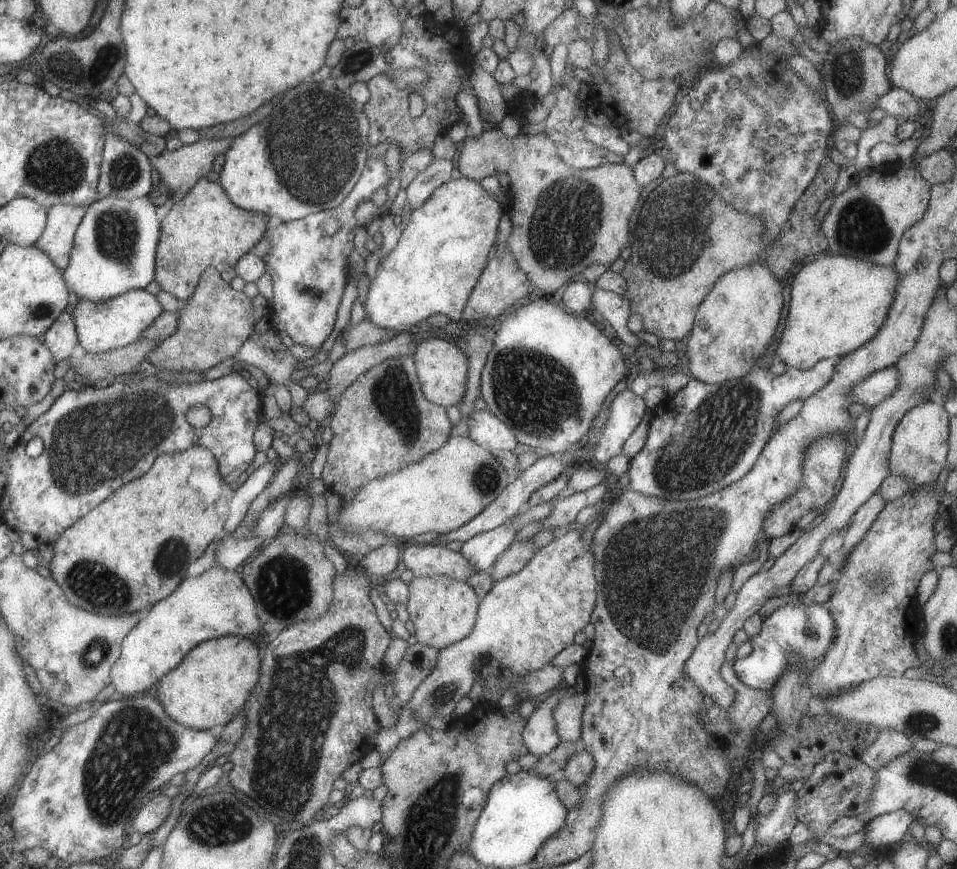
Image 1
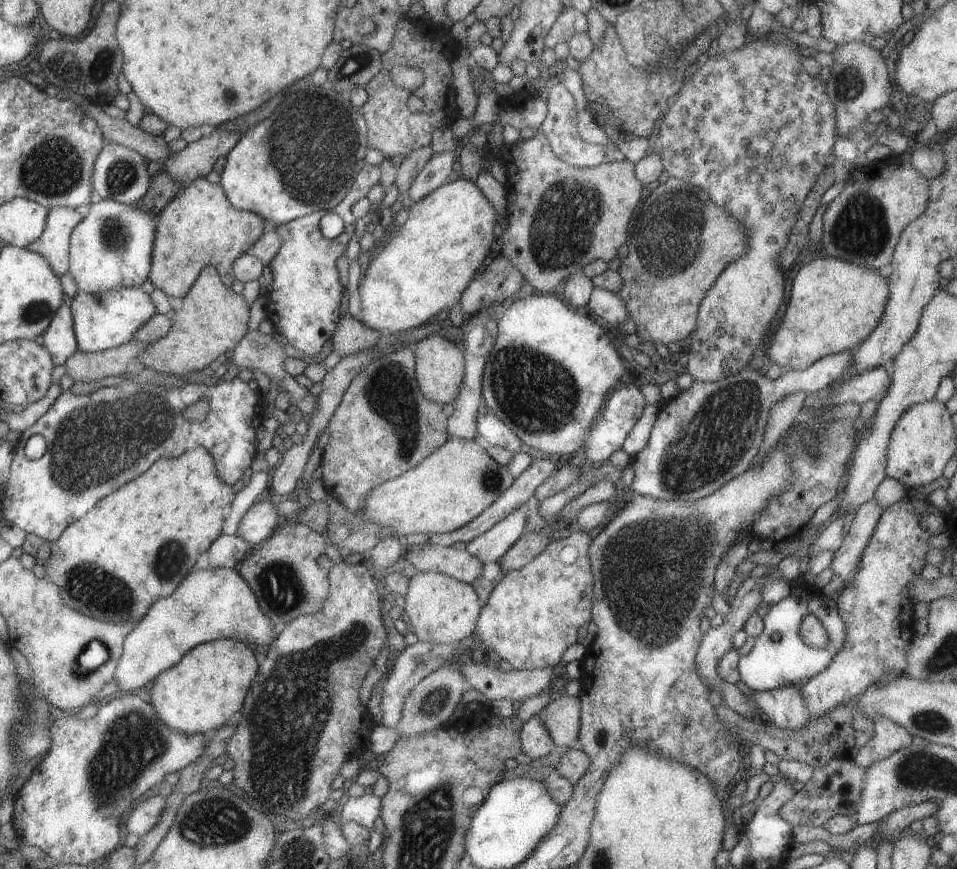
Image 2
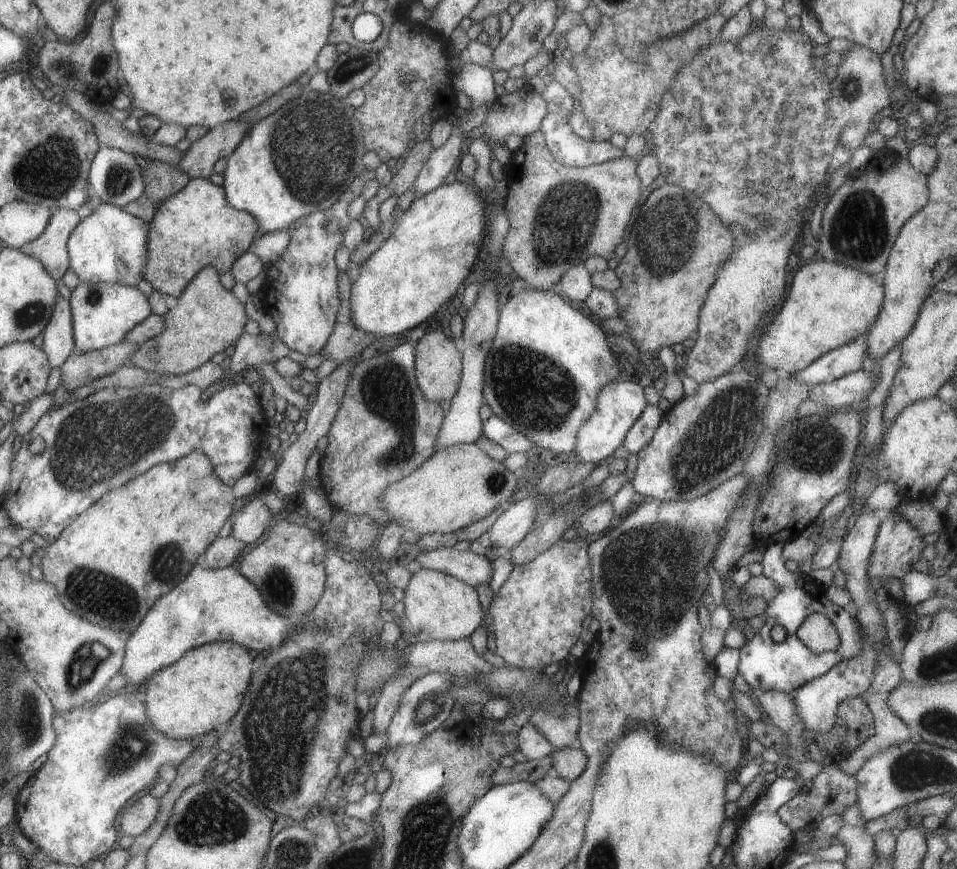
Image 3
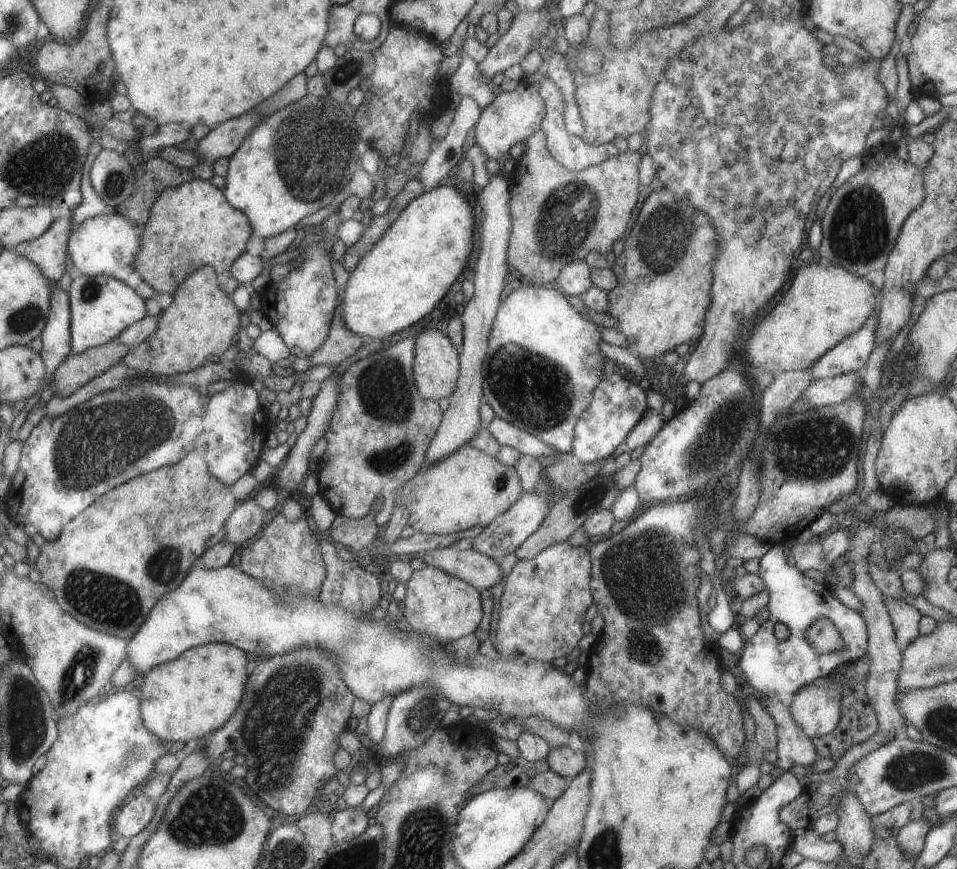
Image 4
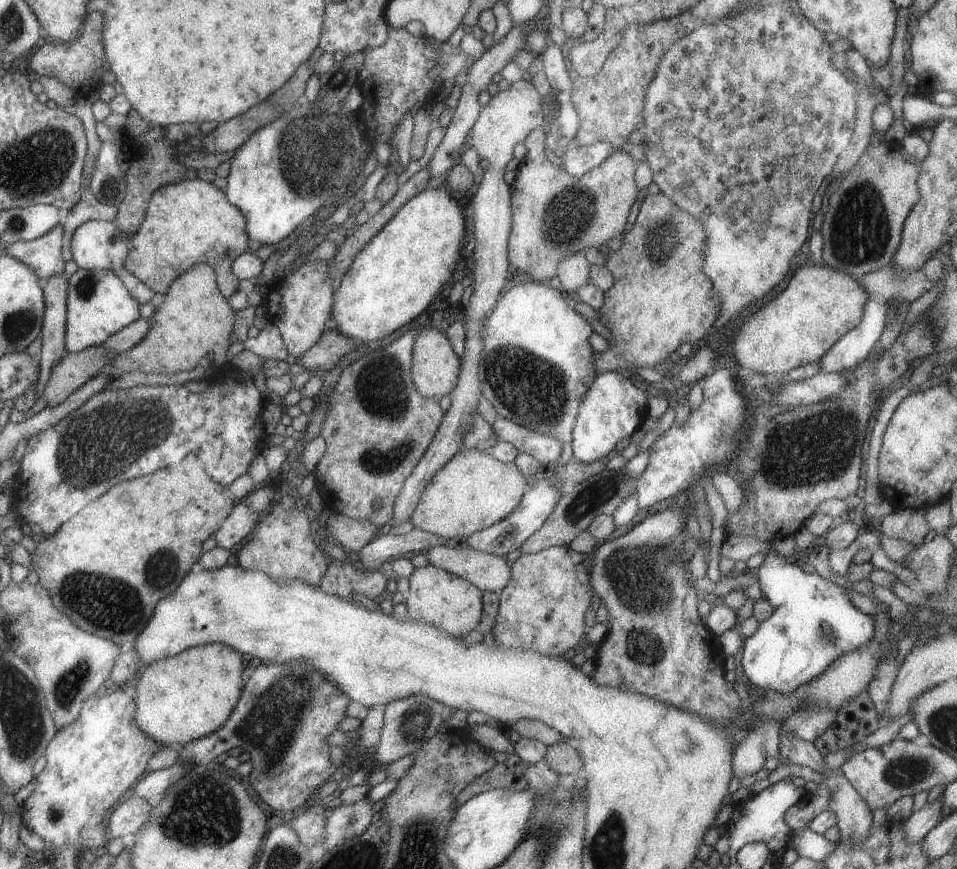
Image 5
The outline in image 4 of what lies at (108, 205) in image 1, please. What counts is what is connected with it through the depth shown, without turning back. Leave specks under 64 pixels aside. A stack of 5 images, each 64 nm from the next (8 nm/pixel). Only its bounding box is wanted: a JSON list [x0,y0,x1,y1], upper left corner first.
[66,209,142,288]

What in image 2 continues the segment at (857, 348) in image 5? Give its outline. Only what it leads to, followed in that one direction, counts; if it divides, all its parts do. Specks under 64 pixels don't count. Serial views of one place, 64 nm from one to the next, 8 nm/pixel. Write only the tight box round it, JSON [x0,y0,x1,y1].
[628,349,853,501]

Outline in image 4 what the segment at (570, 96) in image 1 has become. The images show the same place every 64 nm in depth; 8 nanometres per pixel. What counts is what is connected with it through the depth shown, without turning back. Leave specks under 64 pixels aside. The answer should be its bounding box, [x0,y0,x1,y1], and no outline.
[537,73,619,172]

